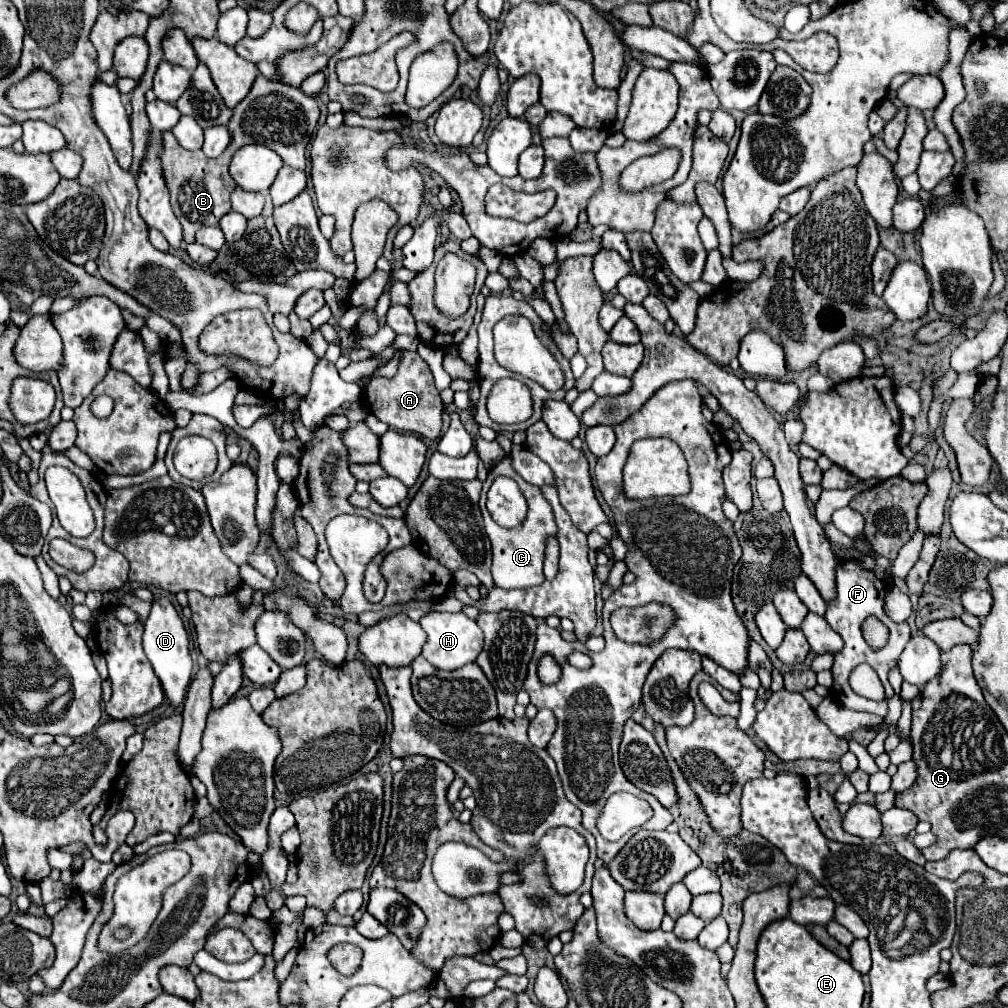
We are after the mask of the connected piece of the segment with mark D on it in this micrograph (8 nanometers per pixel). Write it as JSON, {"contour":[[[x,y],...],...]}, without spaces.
{"contour":[[[166,596],[152,600],[150,616],[144,622],[144,652],[150,660],[156,676],[160,678],[164,694],[170,700],[170,704],[178,706],[180,702],[184,702],[186,690],[192,680],[192,658],[188,652],[188,634],[186,634],[184,622],[182,622],[176,606]]]}

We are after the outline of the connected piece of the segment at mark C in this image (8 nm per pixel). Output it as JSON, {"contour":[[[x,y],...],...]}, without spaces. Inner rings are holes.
{"contour":[[[504,456],[502,462],[498,462],[498,466],[494,466],[494,470],[488,472],[488,478],[484,480],[484,488],[482,488],[482,494],[480,494],[480,510],[482,510],[482,516],[484,516],[484,524],[486,524],[486,534],[492,542],[492,578],[494,578],[494,584],[496,586],[502,586],[502,588],[530,588],[530,586],[536,586],[536,584],[542,584],[544,582],[544,574],[542,574],[542,566],[544,566],[544,550],[546,550],[546,538],[550,536],[556,536],[558,534],[558,526],[554,522],[554,514],[552,514],[552,506],[544,502],[544,496],[542,492],[532,486],[532,484],[526,484],[522,480],[522,476],[512,468],[512,462],[510,462],[510,456]],[[498,476],[510,476],[518,482],[522,494],[526,496],[528,500],[528,518],[526,522],[518,528],[518,530],[506,530],[502,526],[496,526],[494,522],[490,522],[490,516],[488,516],[488,510],[486,510],[486,492],[492,484],[494,478]]]}

